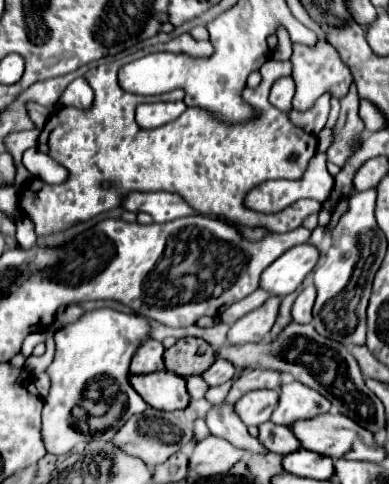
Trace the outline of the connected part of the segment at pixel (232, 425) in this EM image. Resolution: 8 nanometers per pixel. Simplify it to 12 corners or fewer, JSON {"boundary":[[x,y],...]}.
{"boundary":[[228,405],[212,407],[206,425],[212,435],[250,455],[270,453],[248,433]]}

